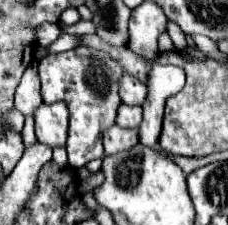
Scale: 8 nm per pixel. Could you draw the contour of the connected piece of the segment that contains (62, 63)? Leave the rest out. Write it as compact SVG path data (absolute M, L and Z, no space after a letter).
M77 46L61 54L49 54L39 62L41 96L45 102L65 100L69 106L69 134L67 154L73 168L81 168L95 158L103 158L103 132L115 122L119 98L119 76L121 66L105 52L87 46Z

